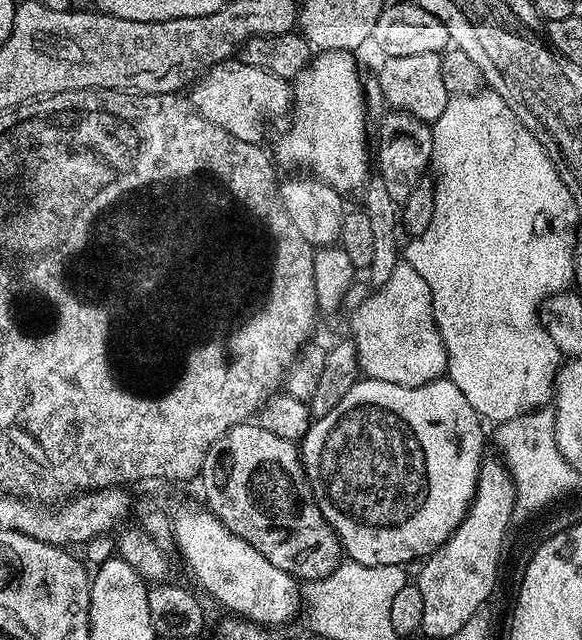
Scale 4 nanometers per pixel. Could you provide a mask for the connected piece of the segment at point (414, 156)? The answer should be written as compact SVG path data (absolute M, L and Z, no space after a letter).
M403 110L383 113L380 121L378 150L376 146L376 176L384 184L384 192L388 192L394 202L404 204L408 196L412 196L412 188L416 188L416 184L420 184L431 169L434 131L427 123Z

